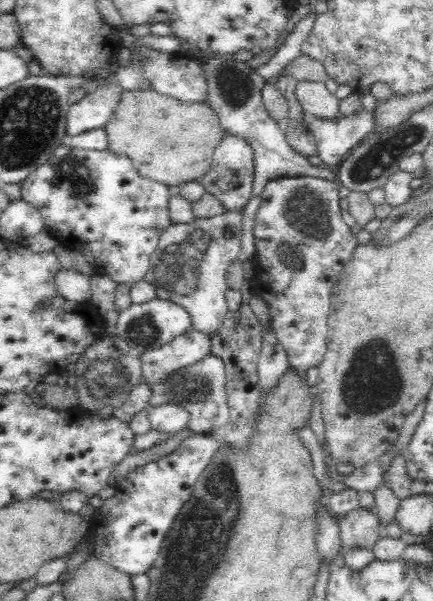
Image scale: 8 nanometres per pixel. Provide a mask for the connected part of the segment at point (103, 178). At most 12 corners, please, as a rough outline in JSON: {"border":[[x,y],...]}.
{"border":[[57,146],[19,182],[60,245],[132,286],[169,186],[111,150]]}

